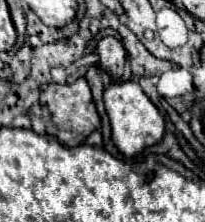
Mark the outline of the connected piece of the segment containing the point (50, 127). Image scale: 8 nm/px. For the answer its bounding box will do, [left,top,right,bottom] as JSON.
[29,78,101,148]

